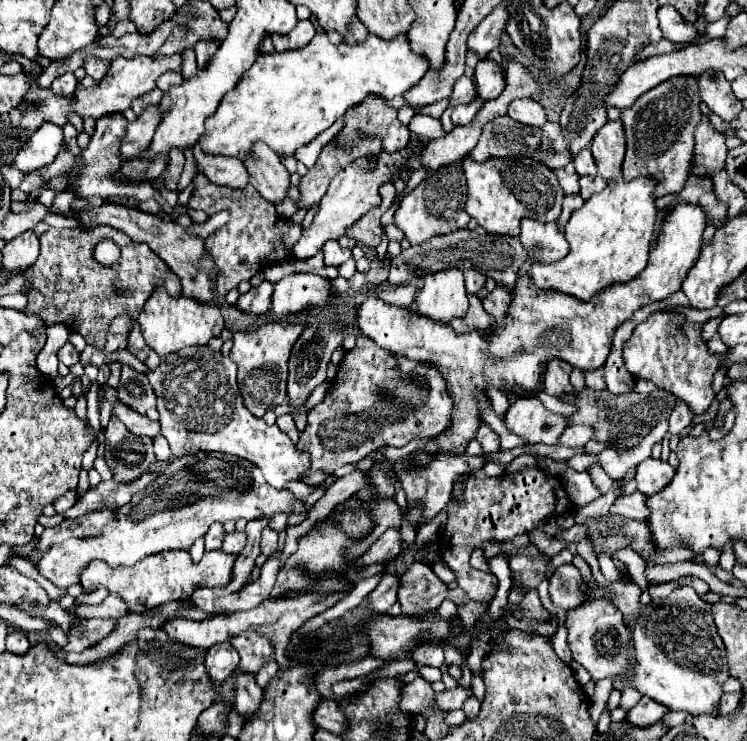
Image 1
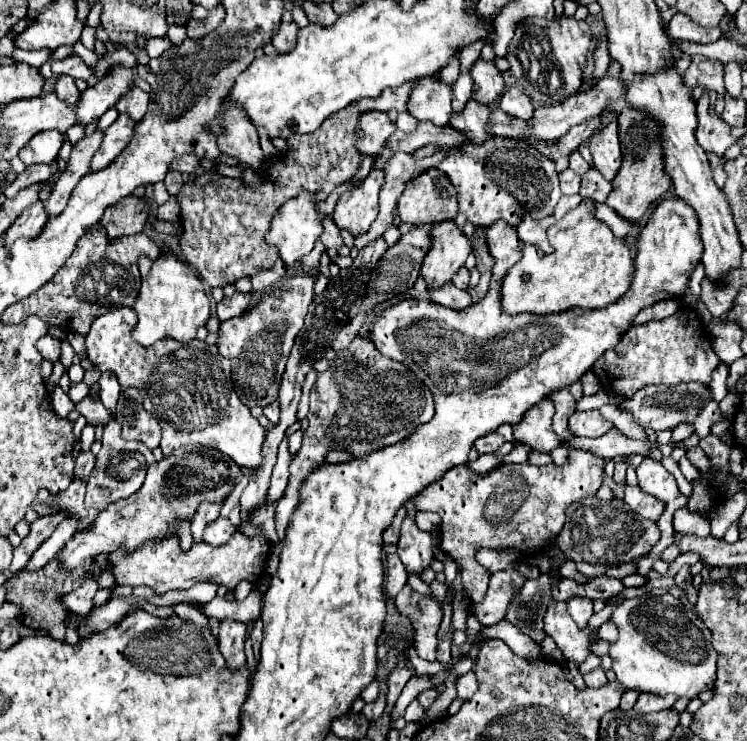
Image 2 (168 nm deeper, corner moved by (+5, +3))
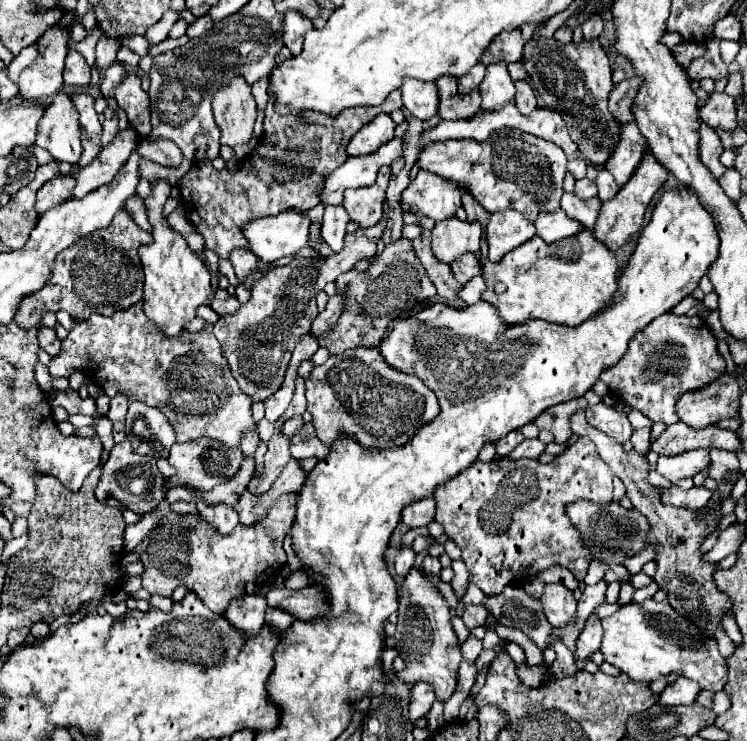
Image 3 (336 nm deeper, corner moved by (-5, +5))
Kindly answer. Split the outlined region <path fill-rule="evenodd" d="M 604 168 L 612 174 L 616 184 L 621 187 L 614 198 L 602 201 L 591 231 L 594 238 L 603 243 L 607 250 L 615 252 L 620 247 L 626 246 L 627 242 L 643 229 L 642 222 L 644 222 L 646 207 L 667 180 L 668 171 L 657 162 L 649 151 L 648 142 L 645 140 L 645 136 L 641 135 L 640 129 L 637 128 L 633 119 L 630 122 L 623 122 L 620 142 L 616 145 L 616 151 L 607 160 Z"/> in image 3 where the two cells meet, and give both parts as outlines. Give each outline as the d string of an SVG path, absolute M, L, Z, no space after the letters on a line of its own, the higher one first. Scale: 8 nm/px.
M632 119L630 122L623 122L620 142L604 168L612 174L618 186L625 186L640 166L647 151L648 142L645 136L641 135L635 121Z
M647 151L644 159L633 176L625 186L621 186L618 194L611 200L602 201L600 211L596 217L592 234L600 243L603 243L607 250L615 252L620 247L626 246L627 242L632 240L634 235L638 235L643 229L644 214L646 207L654 194L658 192L662 184L668 178L668 171L661 166L651 151Z

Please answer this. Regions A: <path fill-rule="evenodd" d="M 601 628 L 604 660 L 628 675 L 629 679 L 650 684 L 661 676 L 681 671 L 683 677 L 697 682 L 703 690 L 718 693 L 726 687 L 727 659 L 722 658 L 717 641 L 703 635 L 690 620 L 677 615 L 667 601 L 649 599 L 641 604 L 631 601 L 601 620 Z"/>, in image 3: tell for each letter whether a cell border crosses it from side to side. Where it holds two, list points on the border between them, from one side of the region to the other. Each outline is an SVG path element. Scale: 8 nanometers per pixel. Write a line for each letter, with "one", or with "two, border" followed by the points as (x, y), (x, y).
A: one

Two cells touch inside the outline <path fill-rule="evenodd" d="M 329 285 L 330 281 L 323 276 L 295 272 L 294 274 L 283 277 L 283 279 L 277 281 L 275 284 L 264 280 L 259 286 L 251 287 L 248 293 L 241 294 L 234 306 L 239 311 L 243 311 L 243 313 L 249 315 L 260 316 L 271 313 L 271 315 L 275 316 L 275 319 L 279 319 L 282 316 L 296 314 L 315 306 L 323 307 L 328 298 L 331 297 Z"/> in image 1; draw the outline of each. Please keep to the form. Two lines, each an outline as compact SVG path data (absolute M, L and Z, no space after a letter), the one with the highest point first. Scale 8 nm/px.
M295 272L285 276L274 284L270 313L279 319L315 306L323 307L331 297L329 285L328 278L316 274Z
M264 280L257 287L251 287L248 293L237 299L235 307L249 315L265 315L270 313L271 295L273 295L274 283Z

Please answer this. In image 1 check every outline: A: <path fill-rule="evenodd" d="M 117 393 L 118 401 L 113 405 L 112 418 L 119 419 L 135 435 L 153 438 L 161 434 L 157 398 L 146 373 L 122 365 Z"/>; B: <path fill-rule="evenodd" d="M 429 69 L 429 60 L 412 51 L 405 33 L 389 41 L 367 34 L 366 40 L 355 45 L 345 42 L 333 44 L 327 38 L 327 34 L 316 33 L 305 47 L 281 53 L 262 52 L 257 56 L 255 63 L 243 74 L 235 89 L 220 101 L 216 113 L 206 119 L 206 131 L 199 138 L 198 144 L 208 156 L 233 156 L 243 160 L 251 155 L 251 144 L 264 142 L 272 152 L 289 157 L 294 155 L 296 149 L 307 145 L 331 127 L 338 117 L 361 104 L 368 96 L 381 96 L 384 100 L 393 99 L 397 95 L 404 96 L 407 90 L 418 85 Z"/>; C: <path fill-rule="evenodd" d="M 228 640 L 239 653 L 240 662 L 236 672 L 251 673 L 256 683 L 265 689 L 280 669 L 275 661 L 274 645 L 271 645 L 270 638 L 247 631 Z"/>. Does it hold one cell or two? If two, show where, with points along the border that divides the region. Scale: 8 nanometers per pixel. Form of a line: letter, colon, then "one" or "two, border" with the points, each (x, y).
A: two, border (118, 401), (120, 400), (128, 407), (157, 422)
B: one
C: two, border (273, 653), (269, 656), (267, 662), (252, 674)

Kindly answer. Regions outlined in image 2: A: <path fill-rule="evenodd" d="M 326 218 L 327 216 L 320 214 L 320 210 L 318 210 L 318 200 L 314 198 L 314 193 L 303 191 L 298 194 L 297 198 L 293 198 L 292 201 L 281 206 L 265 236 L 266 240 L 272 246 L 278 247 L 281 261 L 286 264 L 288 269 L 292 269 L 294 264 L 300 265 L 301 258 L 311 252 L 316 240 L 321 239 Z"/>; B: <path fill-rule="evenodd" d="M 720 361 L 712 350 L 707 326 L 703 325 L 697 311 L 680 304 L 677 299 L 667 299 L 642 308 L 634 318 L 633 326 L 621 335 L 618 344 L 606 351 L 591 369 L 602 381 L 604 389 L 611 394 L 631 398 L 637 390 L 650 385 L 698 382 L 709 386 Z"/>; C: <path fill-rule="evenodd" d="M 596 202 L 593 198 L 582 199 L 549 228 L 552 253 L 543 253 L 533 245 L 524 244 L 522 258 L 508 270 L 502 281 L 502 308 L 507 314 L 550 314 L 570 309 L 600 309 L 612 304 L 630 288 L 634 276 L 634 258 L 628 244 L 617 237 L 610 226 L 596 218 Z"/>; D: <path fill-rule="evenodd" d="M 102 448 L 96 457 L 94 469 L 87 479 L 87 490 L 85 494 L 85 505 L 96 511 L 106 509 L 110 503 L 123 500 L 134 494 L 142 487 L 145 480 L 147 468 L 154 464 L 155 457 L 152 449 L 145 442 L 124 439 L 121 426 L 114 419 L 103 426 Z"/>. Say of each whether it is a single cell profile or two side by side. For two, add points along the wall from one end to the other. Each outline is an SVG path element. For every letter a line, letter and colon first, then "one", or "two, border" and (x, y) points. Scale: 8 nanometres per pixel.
A: one
B: two, border (680, 304), (677, 309), (665, 317), (649, 319), (644, 323), (633, 325)
C: one
D: one

